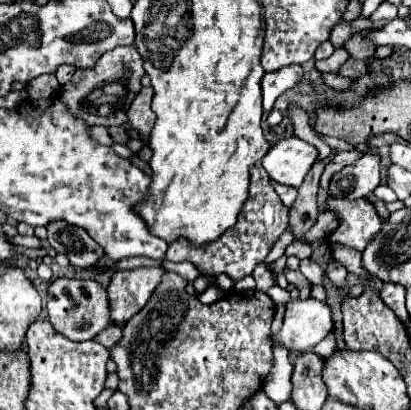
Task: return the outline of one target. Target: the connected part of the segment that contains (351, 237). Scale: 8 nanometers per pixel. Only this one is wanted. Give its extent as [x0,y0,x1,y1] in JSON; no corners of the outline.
[326,198,382,252]

